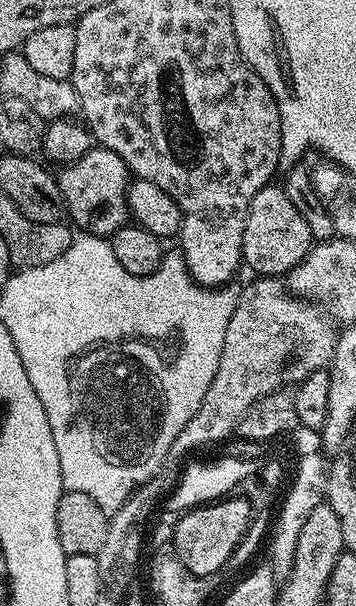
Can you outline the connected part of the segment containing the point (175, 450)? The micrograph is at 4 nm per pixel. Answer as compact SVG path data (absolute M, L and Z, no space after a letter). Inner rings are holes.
M256 277L253 280L245 291L239 292L230 325L226 325L226 341L222 341L222 357L214 381L210 381L210 389L206 389L198 413L194 413L178 437L174 437L174 445L170 445L160 474L146 480L110 516L108 537L113 546L120 538L128 539L134 521L147 519L147 509L159 504L177 486L187 451L204 447L207 443L223 444L231 440L242 416L247 415L264 396L301 383L310 377L310 373L325 370L332 360L338 331L328 312L311 299L289 291L279 278Z

